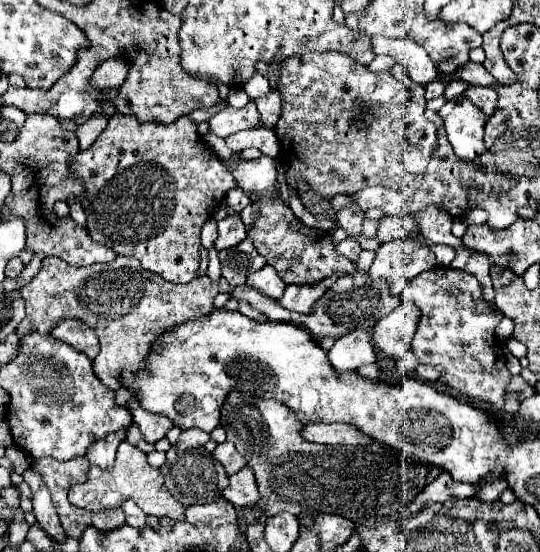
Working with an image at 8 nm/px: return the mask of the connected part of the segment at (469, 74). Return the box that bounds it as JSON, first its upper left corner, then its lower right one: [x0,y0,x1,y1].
[457,62,495,86]

